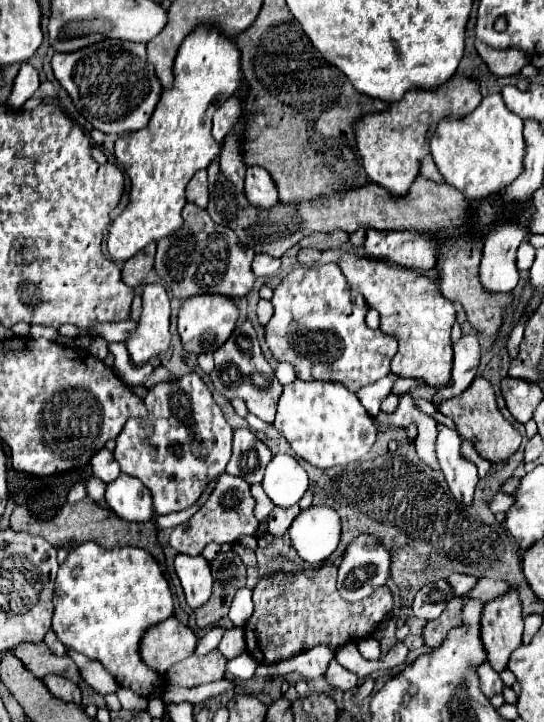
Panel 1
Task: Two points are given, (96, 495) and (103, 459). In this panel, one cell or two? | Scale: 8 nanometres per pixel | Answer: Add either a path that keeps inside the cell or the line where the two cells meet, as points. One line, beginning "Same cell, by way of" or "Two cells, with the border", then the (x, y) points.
Two cells, with the border (91, 475), (97, 476), (99, 479), (101, 479), (101, 481), (103, 481), (103, 483), (106, 484)

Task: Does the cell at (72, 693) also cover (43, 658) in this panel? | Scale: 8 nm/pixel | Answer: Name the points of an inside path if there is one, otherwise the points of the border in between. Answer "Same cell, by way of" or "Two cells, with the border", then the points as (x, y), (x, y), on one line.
Two cells, with the border (42, 679), (49, 673), (58, 673), (79, 684)

